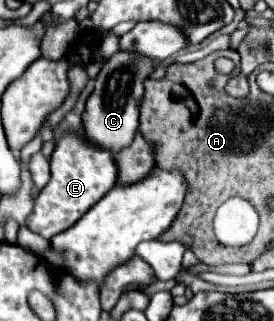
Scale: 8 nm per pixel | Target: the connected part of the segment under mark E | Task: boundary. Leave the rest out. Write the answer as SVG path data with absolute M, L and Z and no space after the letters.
M65 133L51 155L51 179L35 197L35 207L27 217L27 227L51 239L53 235L69 229L83 213L87 213L117 181L117 169L113 163L113 153L89 147L79 135Z

